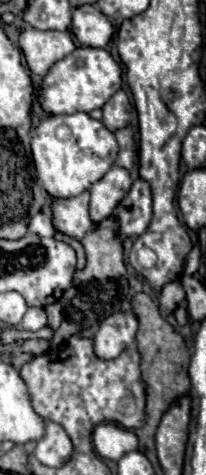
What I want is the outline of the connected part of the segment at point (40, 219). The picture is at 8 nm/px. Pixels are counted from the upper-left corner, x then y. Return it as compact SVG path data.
M38 212L36 216L32 216L32 220L28 222L28 232L32 234L38 234L38 236L54 236L54 226L52 226L52 220L48 214L44 212Z

